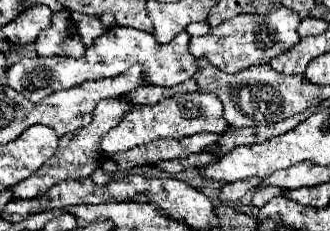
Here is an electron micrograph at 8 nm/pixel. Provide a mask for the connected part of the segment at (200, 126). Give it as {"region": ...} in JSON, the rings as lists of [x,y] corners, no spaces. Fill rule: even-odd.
{"region":[[[179,93],[175,97],[169,97],[165,101],[159,101],[155,105],[133,105],[121,123],[107,131],[107,135],[101,139],[101,147],[105,153],[113,155],[119,151],[127,151],[133,145],[147,143],[151,139],[161,137],[189,137],[201,131],[211,133],[223,133],[227,129],[227,121],[223,119],[223,105],[215,95],[207,93]]]}

